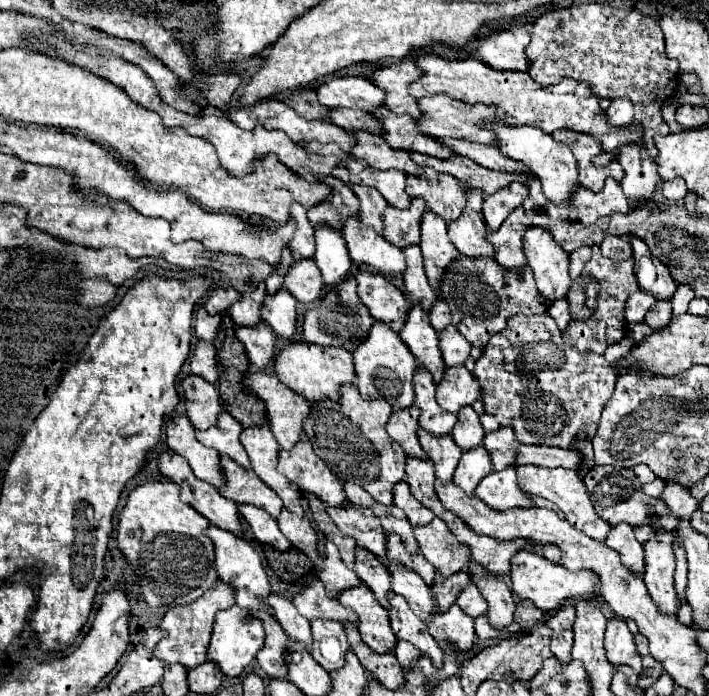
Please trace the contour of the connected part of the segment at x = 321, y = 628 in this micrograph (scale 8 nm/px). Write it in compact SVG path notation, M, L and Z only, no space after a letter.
M311 621L313 645L309 649L311 657L319 661L325 671L337 671L345 663L345 653L349 643L343 625L337 621Z

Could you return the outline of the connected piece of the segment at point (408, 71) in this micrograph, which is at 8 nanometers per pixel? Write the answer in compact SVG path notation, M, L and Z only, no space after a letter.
M399 61L399 63L387 63L381 69L373 71L369 81L385 89L387 109L391 109L397 115L421 117L417 101L407 93L409 83L419 77L421 77L421 71L413 65L413 61Z

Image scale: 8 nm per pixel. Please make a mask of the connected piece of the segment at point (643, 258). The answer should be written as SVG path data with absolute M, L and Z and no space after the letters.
M631 235L633 247L633 260L638 264L636 276L641 290L651 293L655 299L671 299L677 285L669 273L669 269L651 255L645 241Z

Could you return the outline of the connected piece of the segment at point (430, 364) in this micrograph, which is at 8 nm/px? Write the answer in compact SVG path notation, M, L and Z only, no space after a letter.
M415 303L409 309L409 317L405 319L405 325L403 325L399 337L409 347L409 351L417 359L417 363L423 365L425 369L429 369L433 375L433 381L439 383L443 377L443 371L445 371L445 363L443 363L443 357L439 351L437 331L431 327L421 305Z

